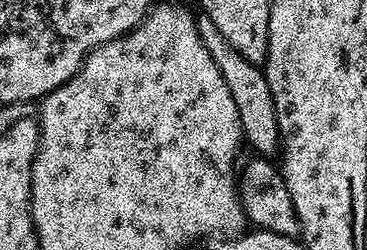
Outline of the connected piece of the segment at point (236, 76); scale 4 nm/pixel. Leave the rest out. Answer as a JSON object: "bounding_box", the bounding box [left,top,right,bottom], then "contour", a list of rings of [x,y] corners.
{"bounding_box":[196,16,280,158],"contour":[[[197,16],[196,26],[206,51],[210,51],[210,59],[214,59],[218,71],[222,71],[222,79],[226,79],[226,87],[230,87],[234,107],[238,107],[238,123],[244,132],[247,148],[257,149],[256,153],[261,158],[271,158],[280,148],[280,132],[278,114],[274,111],[274,95],[270,95],[270,83],[266,83],[263,68],[242,59],[242,55],[238,55],[238,51],[234,51],[234,47],[222,39],[222,31],[218,31],[218,27],[214,27],[208,17]]]}

